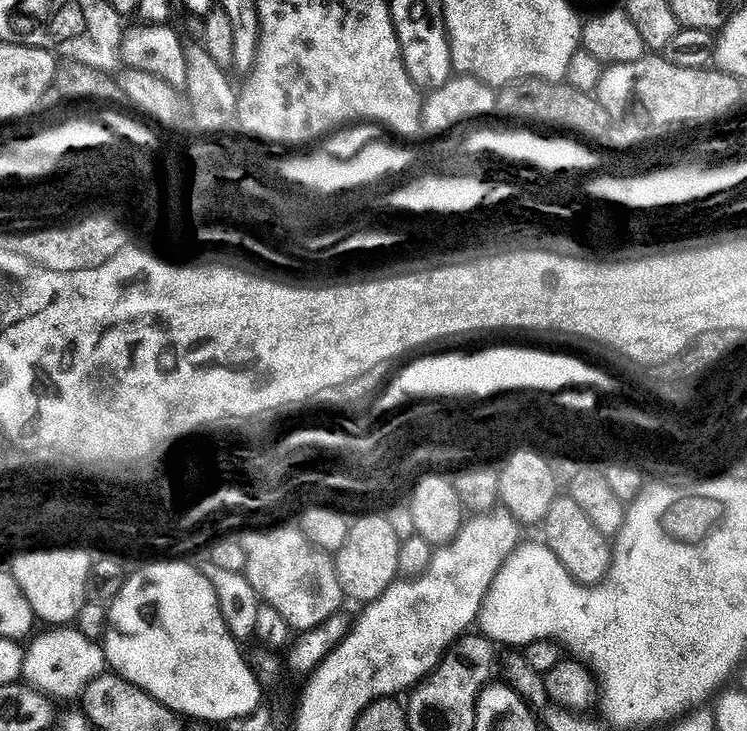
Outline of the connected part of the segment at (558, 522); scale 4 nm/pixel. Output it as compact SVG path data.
M564 494L564 497L553 499L548 517L542 522L544 528L543 539L546 541L549 550L562 562L566 571L578 581L579 584L599 584L607 577L612 562L613 545L609 537L601 534L598 526L586 518L582 506L572 500L571 495Z

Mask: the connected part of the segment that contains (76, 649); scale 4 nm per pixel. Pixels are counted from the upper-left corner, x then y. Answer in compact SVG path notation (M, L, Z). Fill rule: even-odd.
M56 626L44 630L27 645L24 654L23 679L37 692L45 692L56 700L72 700L83 693L85 686L97 681L106 669L104 649L88 636L75 632L72 626Z

